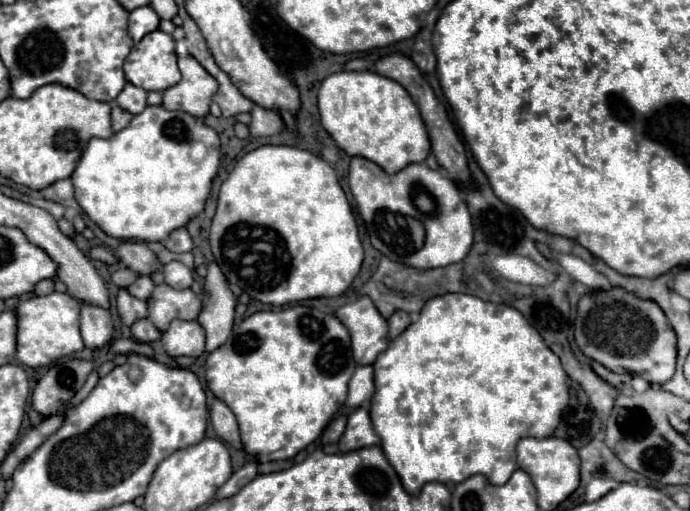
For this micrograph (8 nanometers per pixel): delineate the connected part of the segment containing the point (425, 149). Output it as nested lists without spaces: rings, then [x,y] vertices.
[[[339,71],[323,79],[317,95],[319,105],[319,121],[325,131],[335,139],[337,147],[341,147],[347,155],[359,155],[375,161],[387,173],[397,173],[409,163],[423,163],[431,151],[429,135],[421,121],[419,109],[411,101],[409,93],[393,79],[377,75],[373,71]]]

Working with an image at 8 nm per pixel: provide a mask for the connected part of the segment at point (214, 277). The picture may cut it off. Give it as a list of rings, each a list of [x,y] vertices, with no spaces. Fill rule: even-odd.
[[[211,263],[209,273],[205,277],[203,309],[197,317],[199,325],[205,329],[207,335],[207,343],[205,343],[207,353],[215,351],[217,347],[221,347],[221,343],[225,343],[225,339],[229,339],[233,331],[235,305],[237,299],[229,291],[221,269],[217,267],[217,263]]]

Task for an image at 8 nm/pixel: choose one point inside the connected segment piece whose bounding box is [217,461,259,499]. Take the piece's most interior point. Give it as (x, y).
(249, 471)

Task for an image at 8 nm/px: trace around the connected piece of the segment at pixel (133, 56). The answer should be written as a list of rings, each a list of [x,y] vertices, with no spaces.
[[[153,31],[131,49],[123,65],[127,81],[145,91],[165,91],[179,83],[175,41],[169,33]]]

